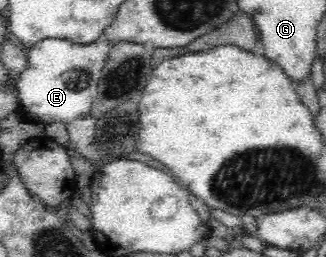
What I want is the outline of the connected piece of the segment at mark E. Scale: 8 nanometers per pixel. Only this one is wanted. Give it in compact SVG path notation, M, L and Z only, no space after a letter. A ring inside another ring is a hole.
M104 37L82 45L62 38L48 38L39 41L28 53L27 67L20 74L18 93L26 118L32 122L52 124L54 121L70 123L86 117L90 105L97 96L97 87L102 70L108 63L113 43Z

